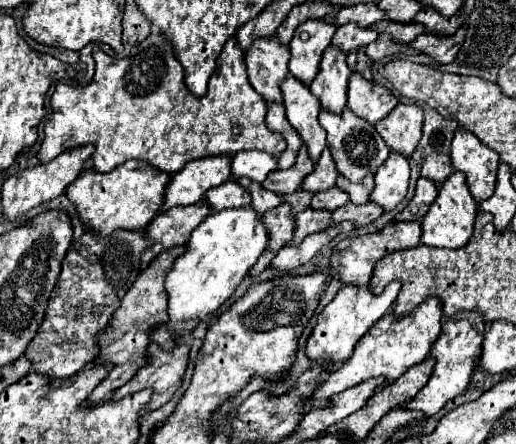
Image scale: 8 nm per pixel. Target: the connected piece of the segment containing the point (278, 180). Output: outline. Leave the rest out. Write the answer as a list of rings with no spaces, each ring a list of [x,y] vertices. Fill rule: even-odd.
[[[304,146],[298,152],[298,160],[292,168],[288,170],[274,170],[272,174],[268,174],[268,178],[262,182],[262,188],[276,192],[276,194],[292,194],[300,188],[302,180],[314,170],[314,164],[308,156],[308,152],[304,150]]]

